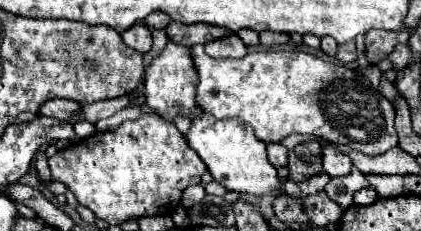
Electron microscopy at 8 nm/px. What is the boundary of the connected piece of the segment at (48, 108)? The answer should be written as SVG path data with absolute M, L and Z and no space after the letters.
M51 99L51 101L47 101L47 103L41 105L41 109L39 109L37 115L55 117L59 121L65 121L71 115L75 115L75 111L79 111L79 103L75 103L71 99Z

